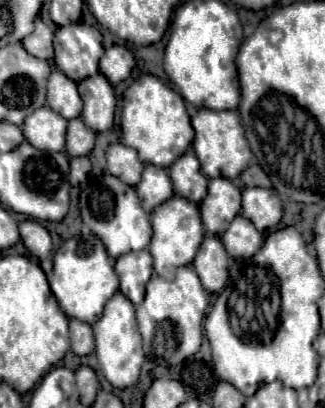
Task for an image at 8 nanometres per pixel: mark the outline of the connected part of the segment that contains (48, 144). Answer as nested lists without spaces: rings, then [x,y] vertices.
[[[49,106],[37,108],[37,112],[29,114],[21,130],[23,130],[25,140],[33,144],[35,148],[41,148],[43,152],[63,152],[65,150],[67,120],[61,114],[53,112]]]

